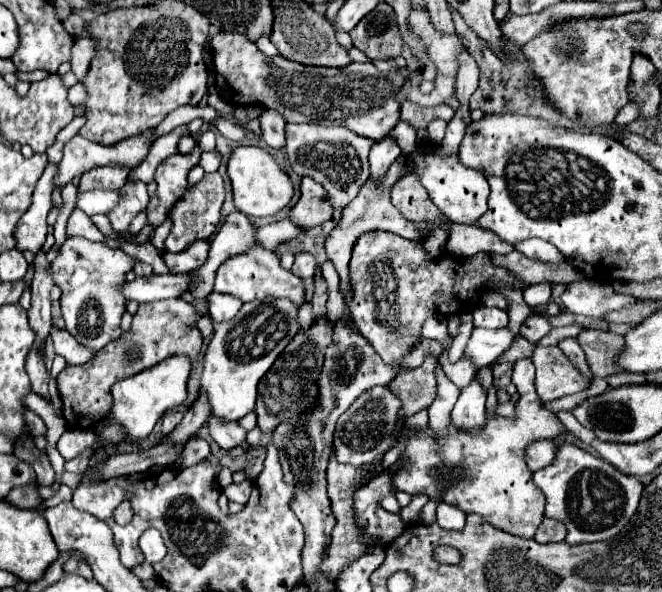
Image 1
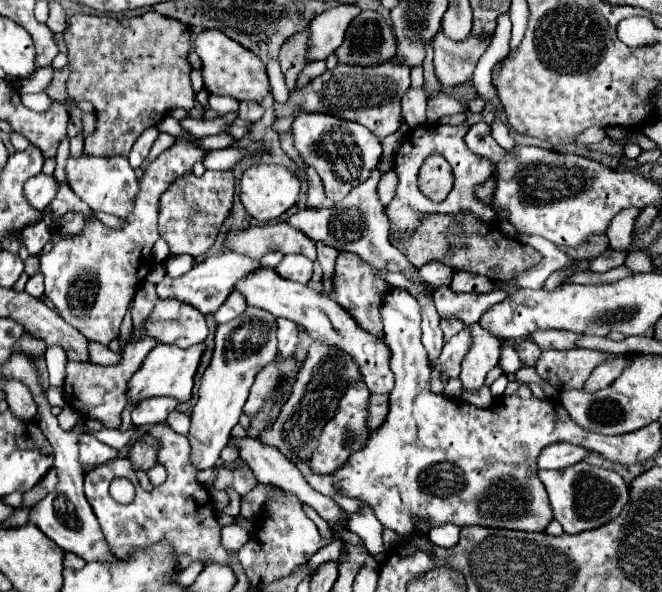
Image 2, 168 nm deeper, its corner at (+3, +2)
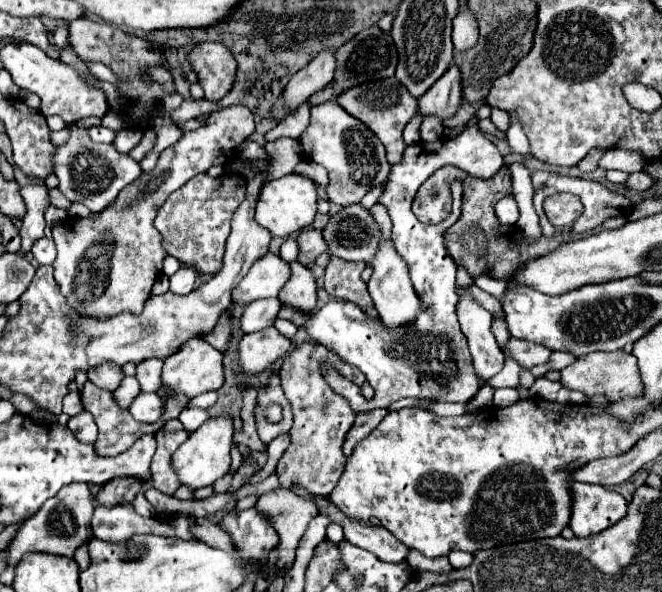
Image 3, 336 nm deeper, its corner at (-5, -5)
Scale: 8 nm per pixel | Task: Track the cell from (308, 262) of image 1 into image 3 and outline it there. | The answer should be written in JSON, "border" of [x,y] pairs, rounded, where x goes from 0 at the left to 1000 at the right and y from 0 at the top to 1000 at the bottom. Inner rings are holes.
{"border":[[[452,441],[440,444],[440,468],[421,492],[421,505],[437,512],[437,519],[455,519],[455,525],[470,525],[479,508],[476,495],[476,465],[464,448]]]}

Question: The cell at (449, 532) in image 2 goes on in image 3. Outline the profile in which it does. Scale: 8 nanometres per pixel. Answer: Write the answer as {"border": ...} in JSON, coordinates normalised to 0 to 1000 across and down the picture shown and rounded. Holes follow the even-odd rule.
{"border":[[[681,931],[681,934],[675,938],[675,944],[678,944],[678,951],[681,951],[687,961],[693,961],[693,958],[708,954],[708,951],[715,948],[715,938],[705,934],[705,931]]]}

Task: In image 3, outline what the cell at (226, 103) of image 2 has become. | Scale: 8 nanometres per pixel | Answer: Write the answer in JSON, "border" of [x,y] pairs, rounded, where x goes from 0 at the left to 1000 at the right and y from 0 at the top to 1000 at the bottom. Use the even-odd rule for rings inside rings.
{"border":[[[349,177],[316,194],[313,211],[298,221],[282,221],[264,245],[252,248],[234,285],[204,302],[171,350],[147,360],[140,370],[101,367],[95,380],[80,383],[80,407],[86,438],[80,441],[83,475],[119,532],[137,539],[165,539],[186,525],[210,532],[228,498],[228,485],[243,465],[246,434],[252,424],[243,417],[243,394],[231,373],[240,350],[255,326],[279,313],[289,299],[310,292],[319,279],[337,279],[358,262],[358,245],[385,221],[385,201],[376,181]]]}

